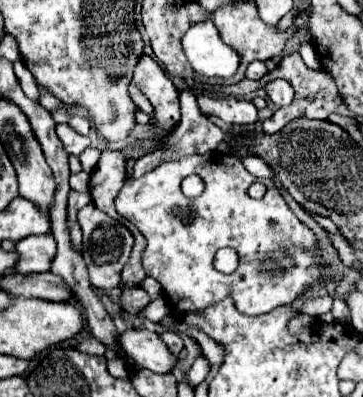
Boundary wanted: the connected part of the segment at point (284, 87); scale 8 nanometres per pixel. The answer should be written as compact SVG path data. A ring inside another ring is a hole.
M272 80L266 84L268 98L276 106L288 106L294 100L294 88L286 80Z

